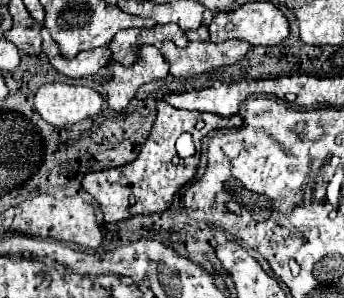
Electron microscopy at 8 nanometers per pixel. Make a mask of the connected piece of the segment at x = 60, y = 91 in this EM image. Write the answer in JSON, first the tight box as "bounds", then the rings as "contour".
{"bounds":[34,83,104,127],"contour":[[[46,83],[34,95],[34,107],[42,119],[62,127],[98,115],[104,97],[88,85]]]}

